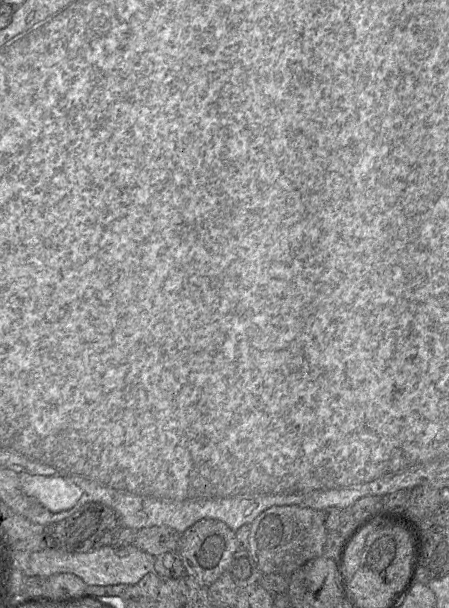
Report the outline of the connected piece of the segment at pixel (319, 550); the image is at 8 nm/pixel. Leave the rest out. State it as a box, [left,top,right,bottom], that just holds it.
[248,505,328,575]

